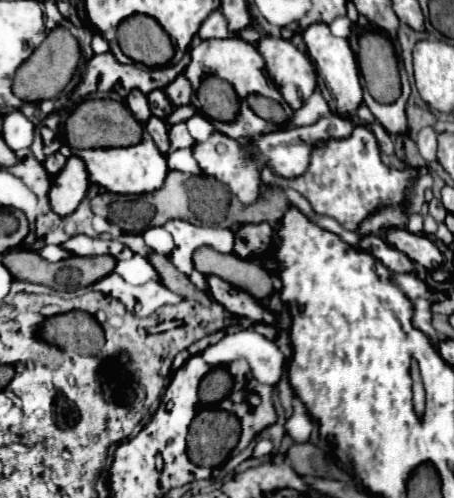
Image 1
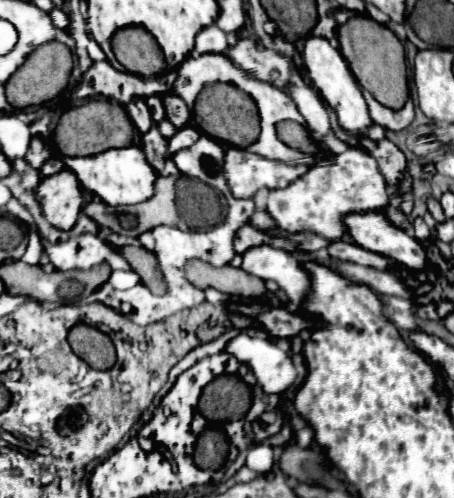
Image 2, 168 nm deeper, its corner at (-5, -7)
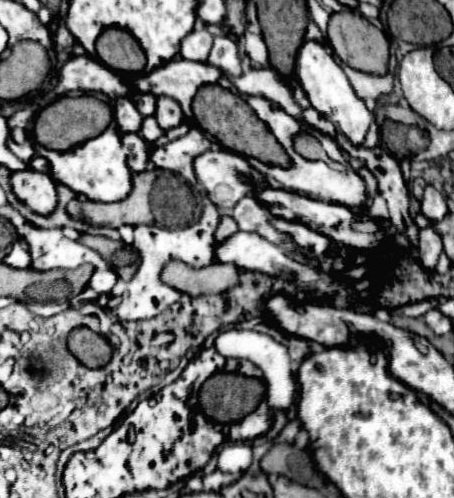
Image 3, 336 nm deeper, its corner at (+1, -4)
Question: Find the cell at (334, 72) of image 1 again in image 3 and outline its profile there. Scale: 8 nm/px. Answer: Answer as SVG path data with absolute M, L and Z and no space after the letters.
M304 41L296 57L296 75L312 103L312 107L322 113L328 121L332 121L340 133L344 133L354 145L362 145L366 131L372 123L372 113L366 109L364 101L358 101L346 73L334 61L330 51L318 41Z

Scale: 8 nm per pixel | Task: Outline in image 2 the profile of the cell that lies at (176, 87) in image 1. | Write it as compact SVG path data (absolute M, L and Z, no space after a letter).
M166 94L164 96L164 110L166 110L166 118L176 126L176 128L182 128L188 118L190 118L190 110L186 108L184 100L180 100L178 96L174 94Z

